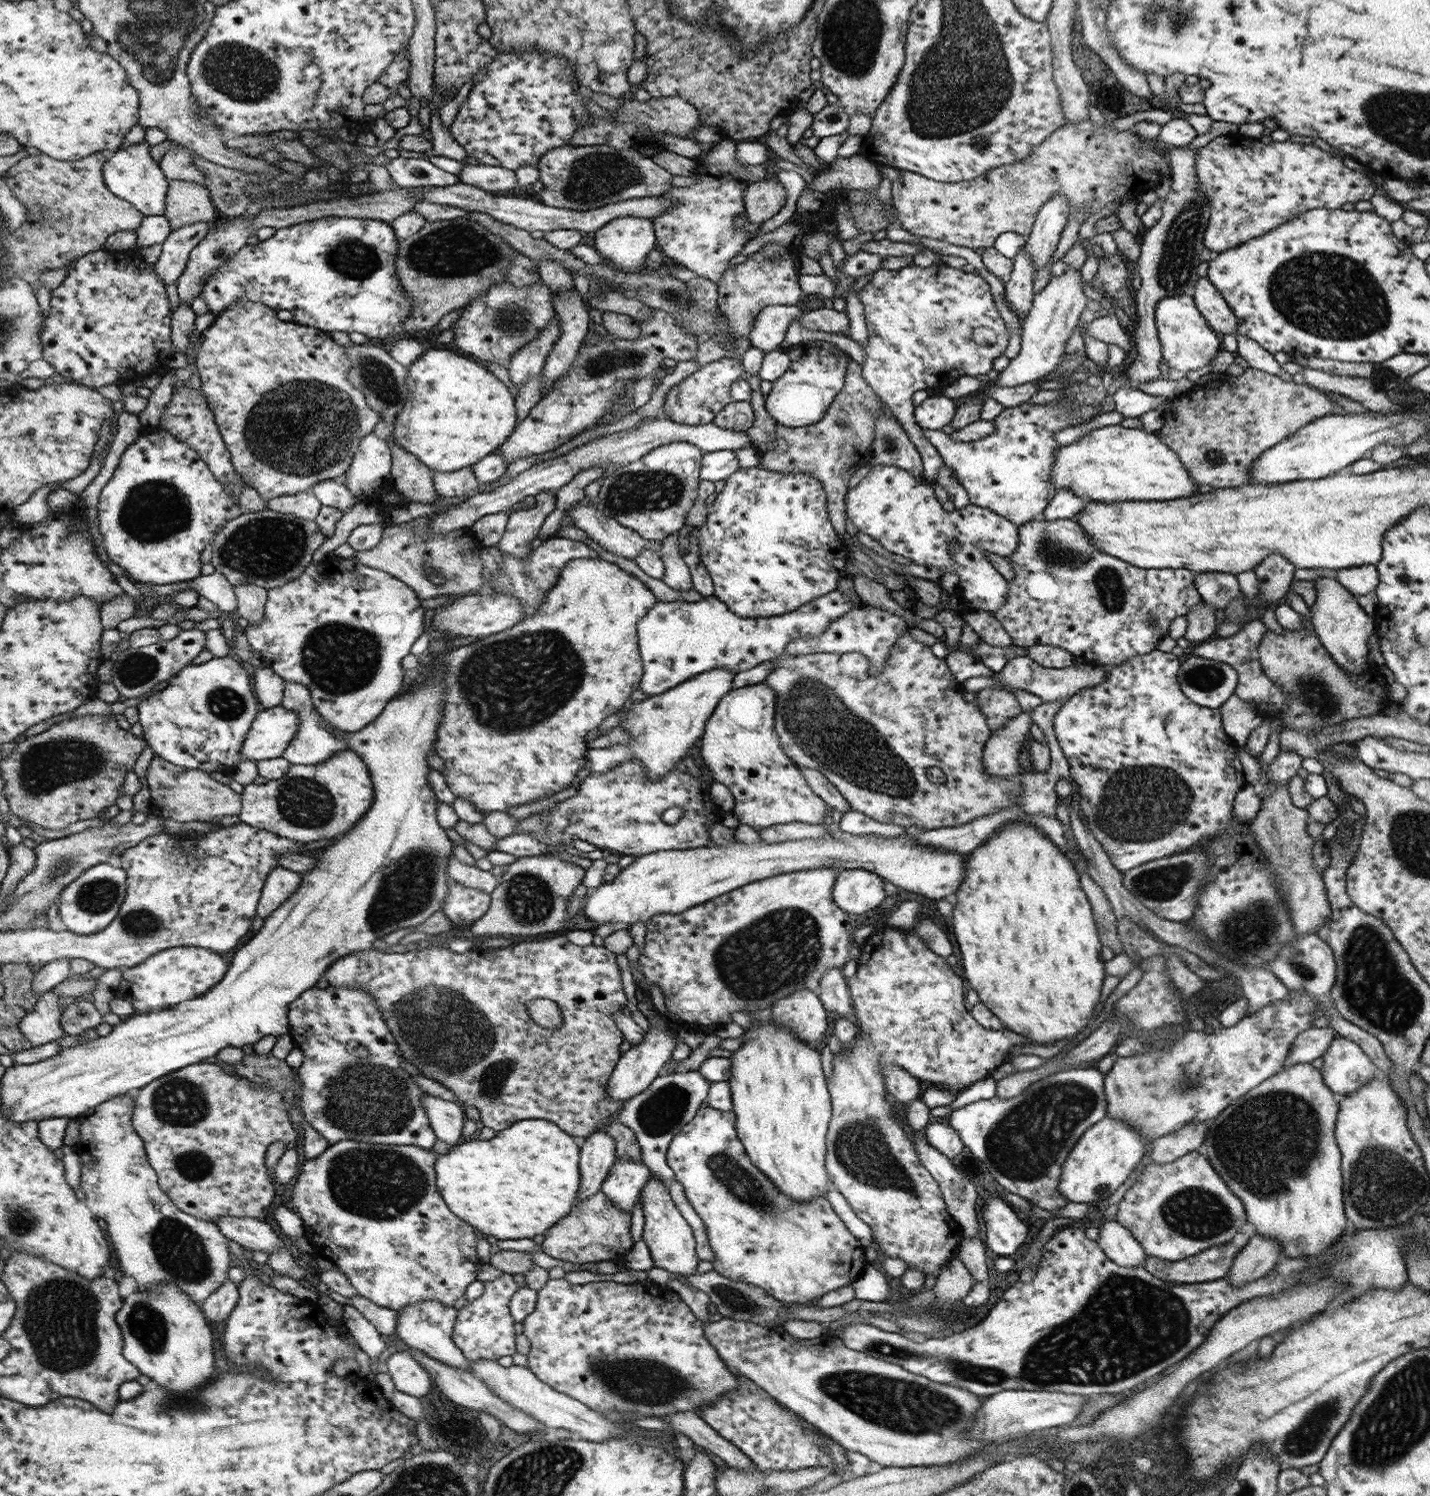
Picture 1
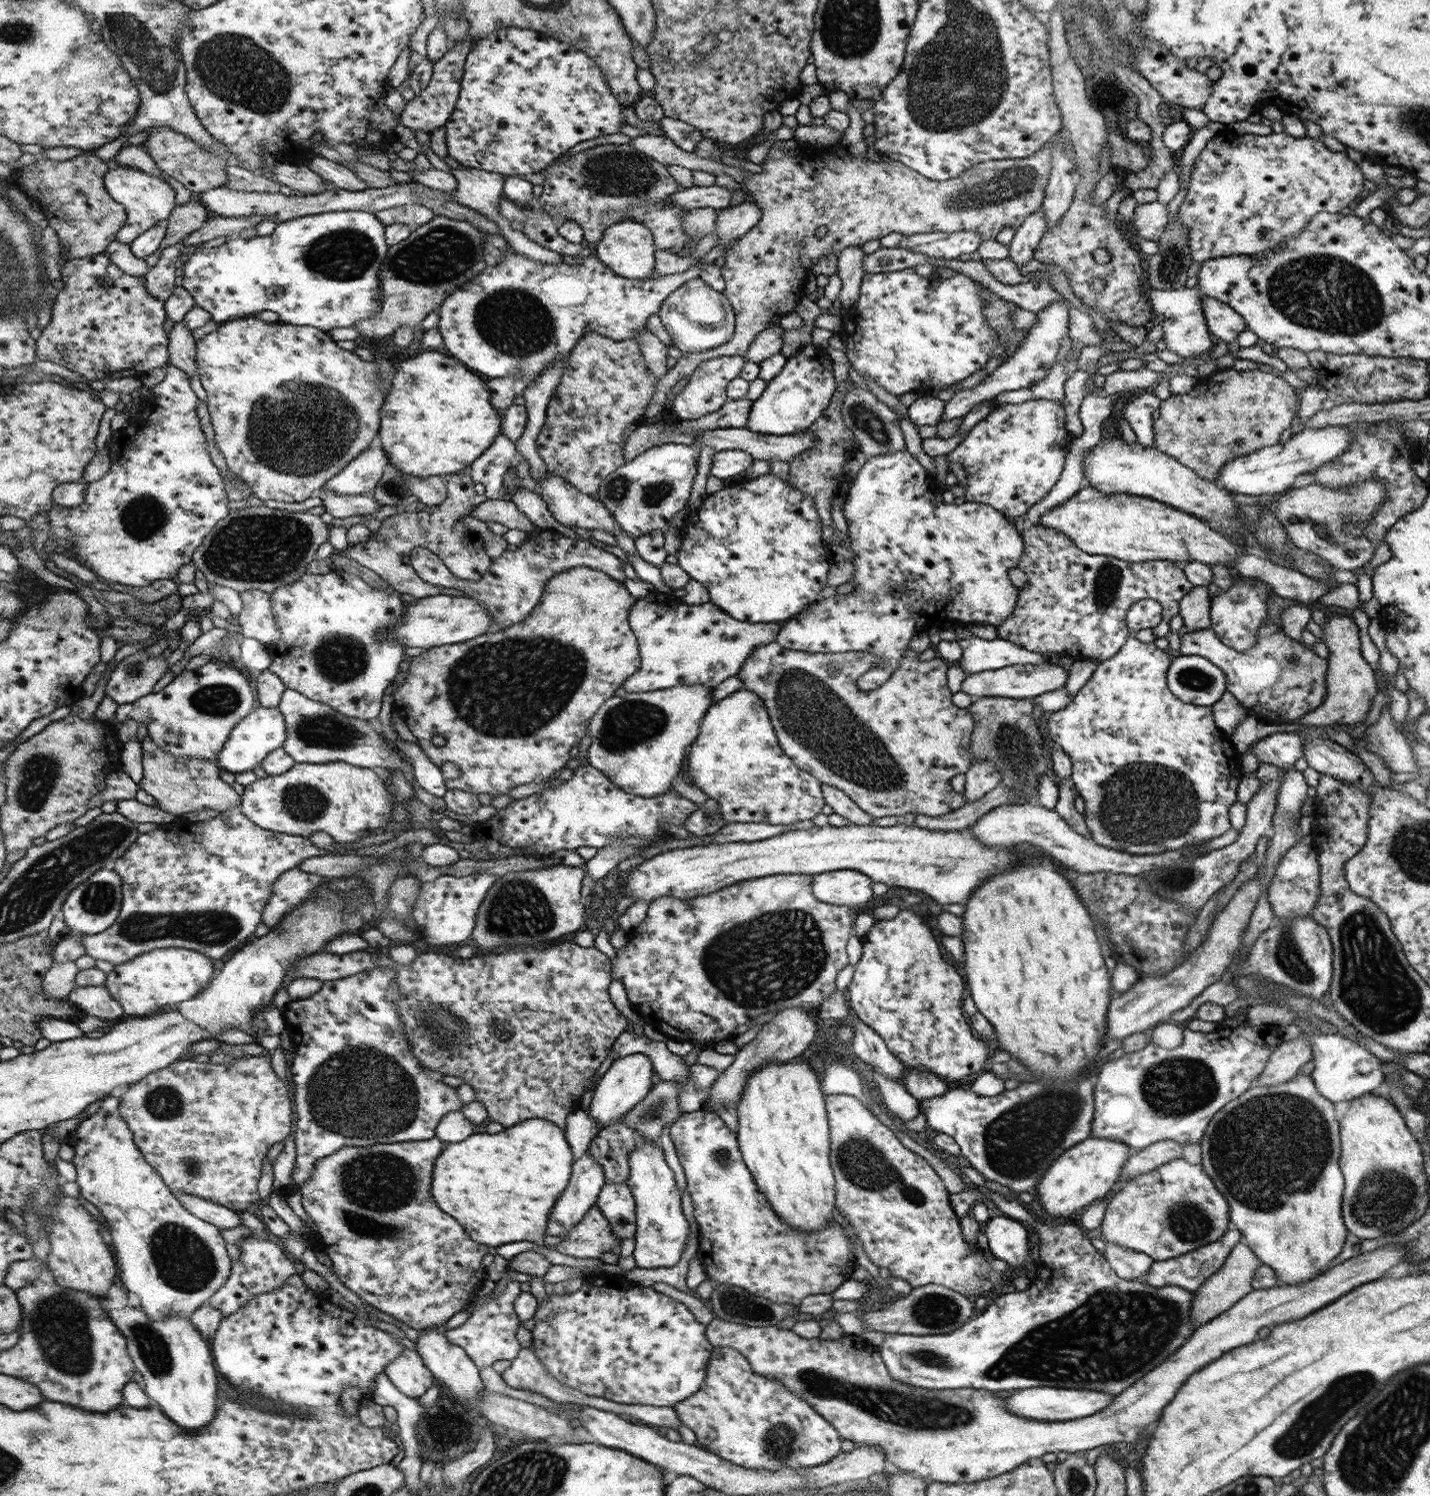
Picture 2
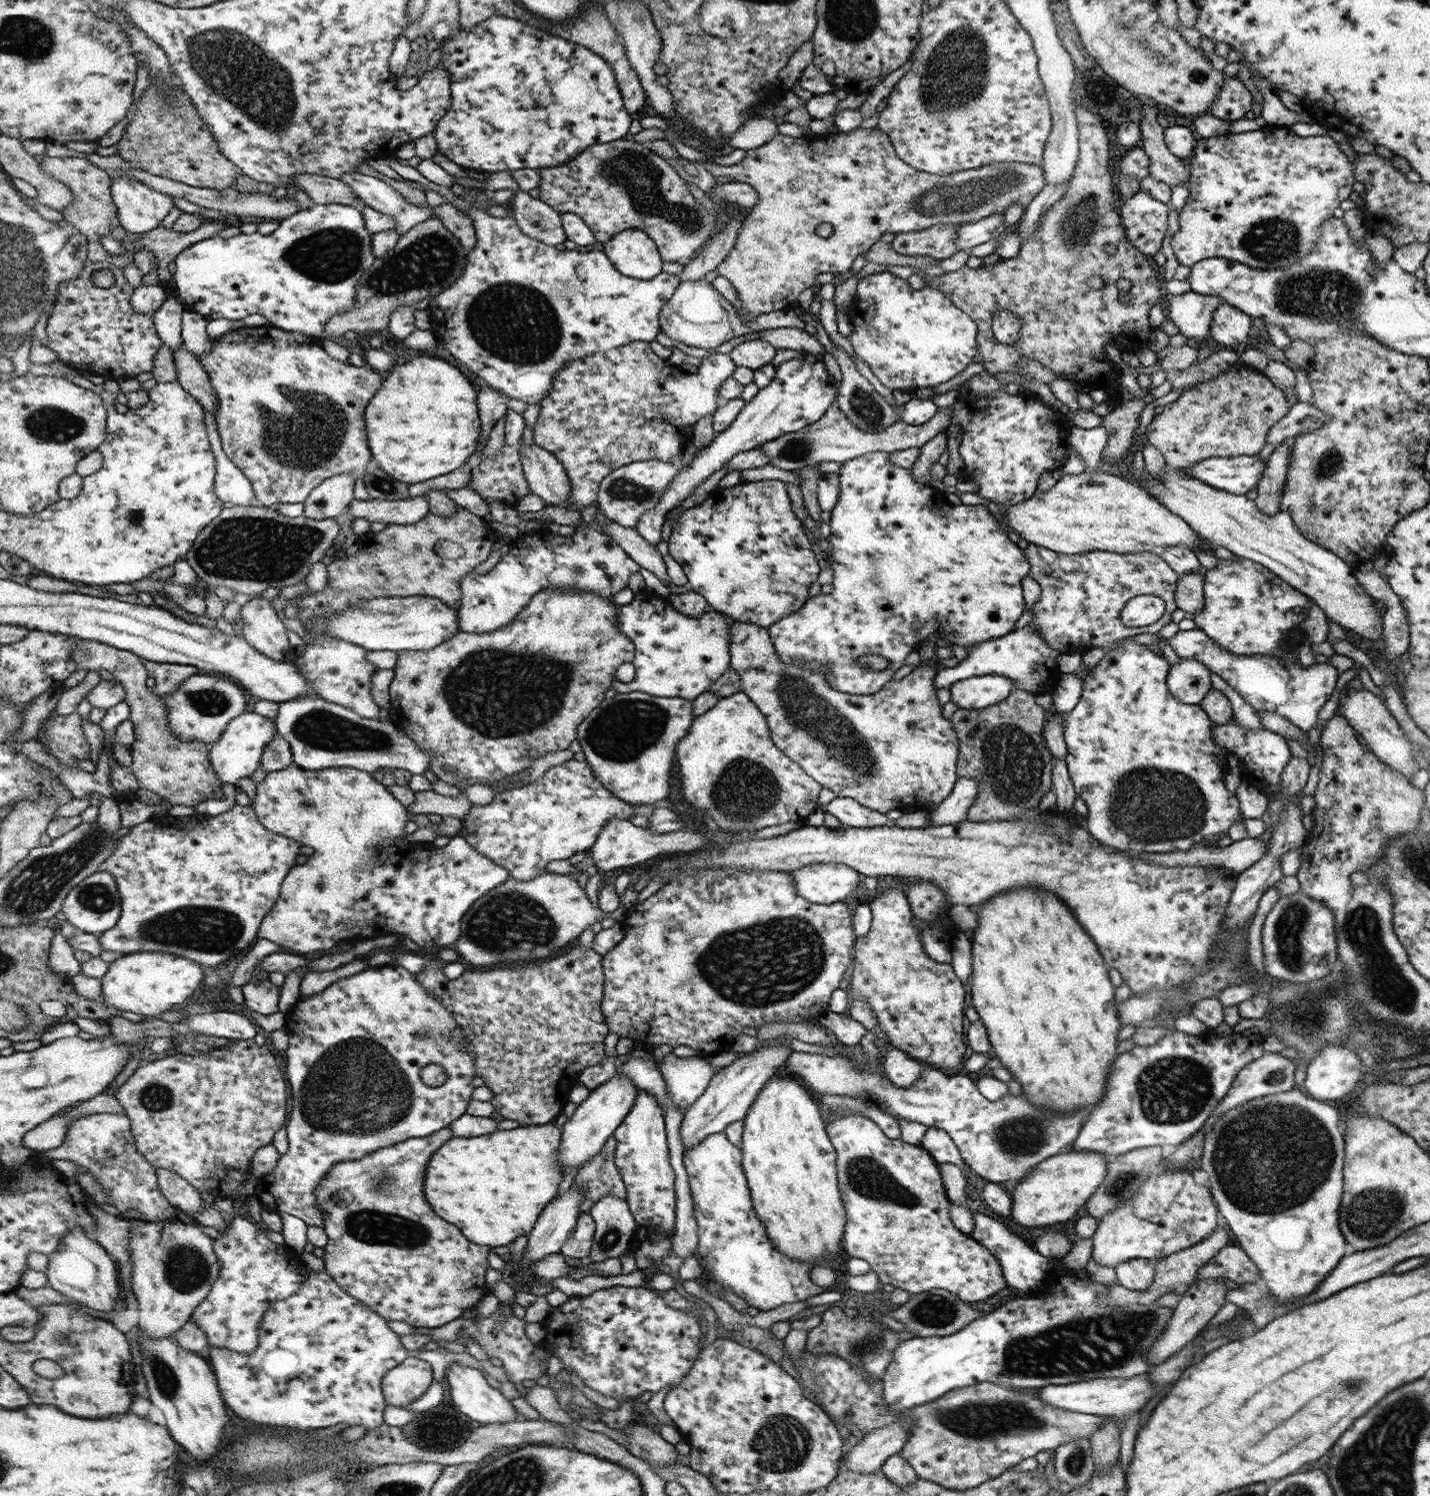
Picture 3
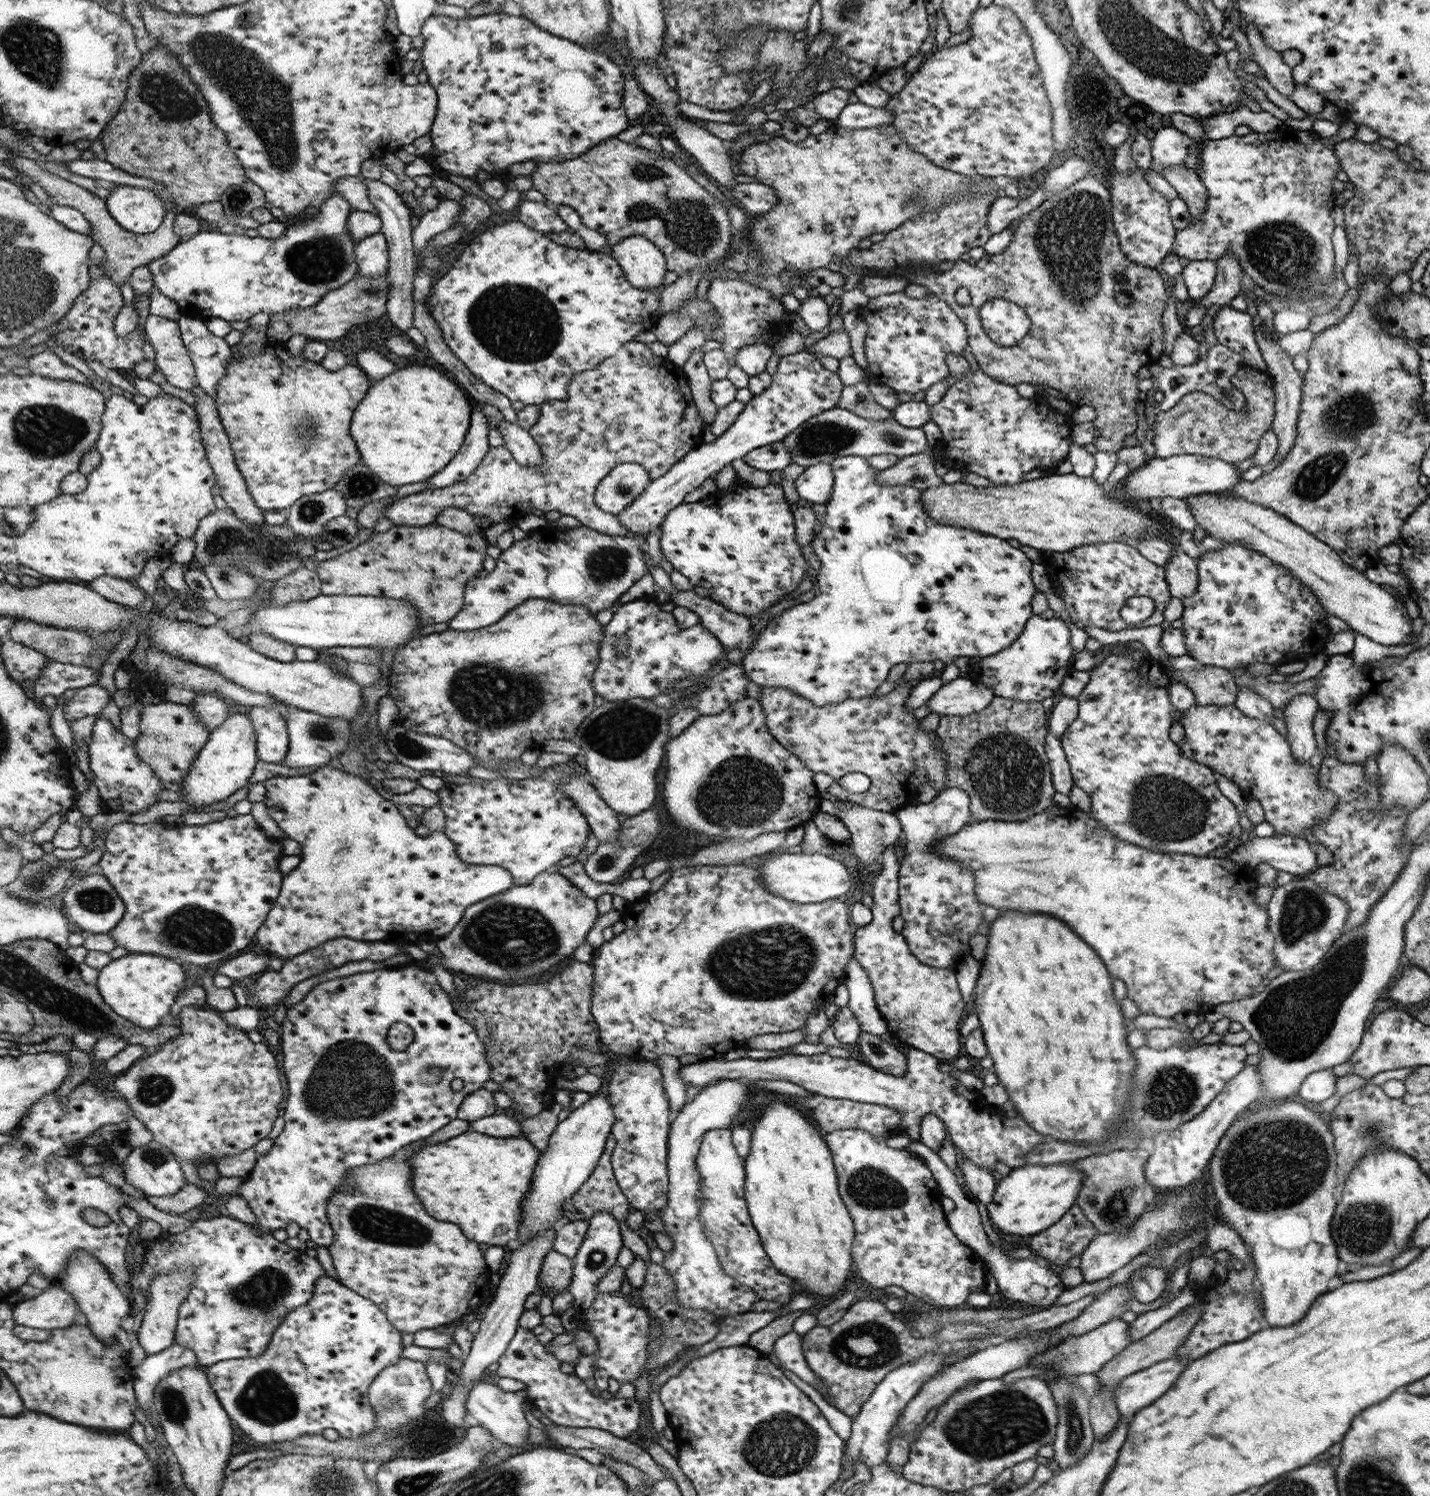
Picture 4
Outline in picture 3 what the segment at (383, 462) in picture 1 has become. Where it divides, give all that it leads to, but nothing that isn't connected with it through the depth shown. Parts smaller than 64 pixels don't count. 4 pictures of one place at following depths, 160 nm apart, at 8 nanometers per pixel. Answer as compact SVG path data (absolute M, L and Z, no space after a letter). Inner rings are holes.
M350 473L337 474L336 477L322 481L304 502L302 516L324 520L346 515L346 509L355 499L354 484L356 476Z

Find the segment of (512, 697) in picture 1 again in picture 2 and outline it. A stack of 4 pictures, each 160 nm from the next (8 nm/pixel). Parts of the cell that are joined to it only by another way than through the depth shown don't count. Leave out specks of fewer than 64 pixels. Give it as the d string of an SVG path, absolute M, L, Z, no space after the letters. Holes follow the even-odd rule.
M586 566L566 570L547 582L540 602L524 621L517 622L516 625L506 629L494 629L493 632L467 642L429 648L426 653L414 656L410 671L406 676L400 678L400 682L392 689L394 712L405 720L408 728L418 739L416 748L422 750L426 758L438 766L442 766L444 762L454 762L460 768L462 774L458 778L445 780L448 789L466 790L485 800L499 794L510 795L510 790L520 784L541 783L549 778L556 779L558 772L566 766L568 758L571 758L570 748L588 734L589 724L597 710L641 668L640 644L637 643L637 638L629 625L629 614L636 601L637 599L630 595L624 583L615 581L614 578L610 578L608 574L604 574L600 570L592 570ZM438 734L446 738L444 746L436 746L432 743L432 738Z

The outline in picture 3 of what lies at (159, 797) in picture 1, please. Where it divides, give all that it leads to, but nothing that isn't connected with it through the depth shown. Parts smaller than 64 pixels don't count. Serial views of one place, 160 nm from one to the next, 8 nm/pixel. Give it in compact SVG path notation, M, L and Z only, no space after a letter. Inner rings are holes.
M78 640L74 648L73 661L78 663L79 668L88 671L101 668L109 670L125 687L125 701L130 707L129 719L135 726L135 739L131 744L133 761L129 772L136 776L140 787L155 792L171 805L182 804L194 808L214 792L225 798L208 756L210 745L197 740L180 740L171 732L162 697L146 687L149 674L140 656L96 640Z

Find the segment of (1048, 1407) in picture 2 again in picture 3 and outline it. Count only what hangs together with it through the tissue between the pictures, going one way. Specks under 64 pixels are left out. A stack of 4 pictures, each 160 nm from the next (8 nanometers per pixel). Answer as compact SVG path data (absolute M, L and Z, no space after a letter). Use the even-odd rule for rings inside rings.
M1149 1372L1133 1376L1132 1378L1097 1378L1065 1385L1046 1385L1035 1392L1037 1397L1041 1399L1041 1402L1062 1410L1087 1415L1110 1416L1122 1421L1124 1427L1121 1429L1119 1460L1122 1463L1122 1471L1126 1474L1127 1468L1130 1467L1130 1459L1134 1455L1140 1410L1146 1406L1148 1400L1155 1394L1153 1382L1149 1378Z

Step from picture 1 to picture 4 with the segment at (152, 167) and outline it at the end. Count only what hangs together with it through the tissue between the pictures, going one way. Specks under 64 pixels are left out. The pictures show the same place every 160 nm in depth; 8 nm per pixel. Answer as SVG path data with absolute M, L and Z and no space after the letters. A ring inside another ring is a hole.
M114 185L105 201L112 218L136 234L154 232L166 214L164 202L148 189Z

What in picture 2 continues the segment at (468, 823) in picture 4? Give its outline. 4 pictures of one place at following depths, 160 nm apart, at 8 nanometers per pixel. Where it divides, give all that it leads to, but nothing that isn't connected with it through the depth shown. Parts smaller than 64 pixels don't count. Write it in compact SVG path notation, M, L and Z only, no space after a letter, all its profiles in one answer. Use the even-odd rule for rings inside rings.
M581 765L572 770L573 778L564 781L556 789L548 789L542 793L534 793L522 799L514 799L510 805L497 809L490 819L484 822L472 824L474 839L484 841L489 854L505 854L507 857L513 856L553 856L557 857L561 848L564 850L576 850L580 847L592 847L600 849L609 845L615 840L623 838L649 838L653 840L662 834L662 824L676 824L684 826L687 818L699 809L693 801L682 797L676 790L666 791L653 797L641 797L630 794L614 783L610 778L606 778L602 772L598 772L592 765Z

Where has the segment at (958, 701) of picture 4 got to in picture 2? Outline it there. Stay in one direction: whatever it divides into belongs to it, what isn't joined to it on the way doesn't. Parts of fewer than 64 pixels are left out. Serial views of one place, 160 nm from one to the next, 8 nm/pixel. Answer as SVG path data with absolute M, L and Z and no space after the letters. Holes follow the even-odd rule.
M1052 663L1025 664L1007 666L998 670L977 672L968 675L962 683L961 690L972 698L1010 697L1015 699L1034 699L1045 692L1060 690L1068 680L1069 671L1060 665Z

